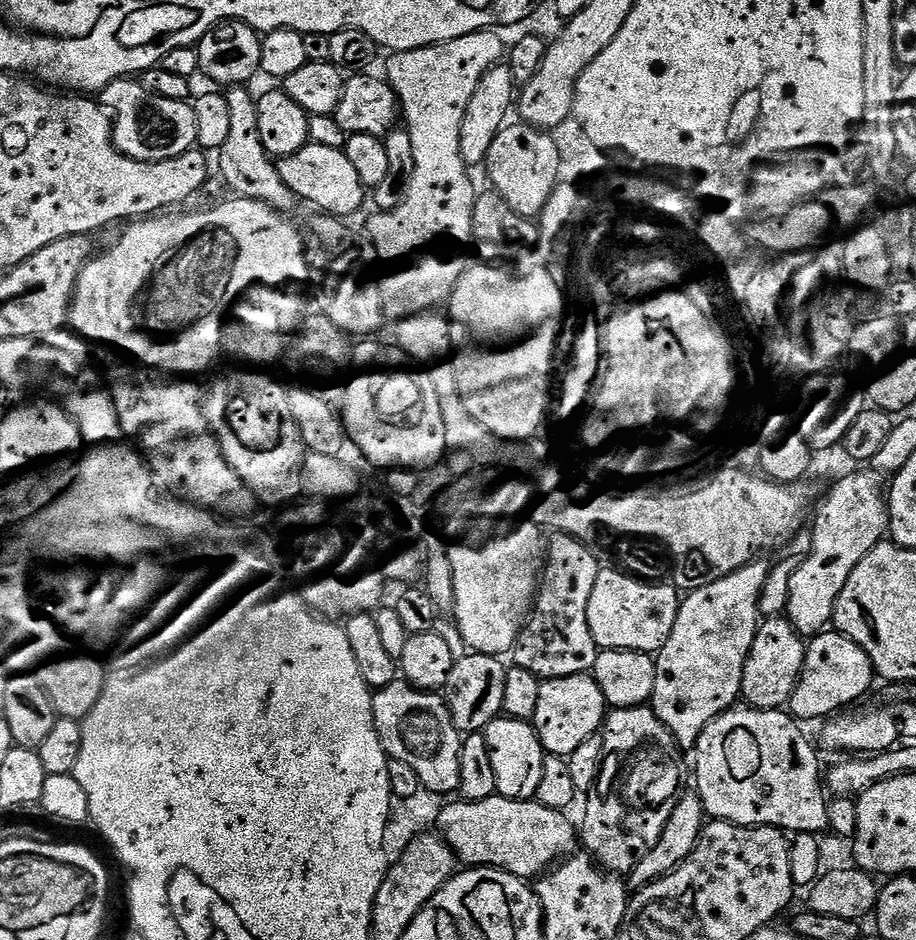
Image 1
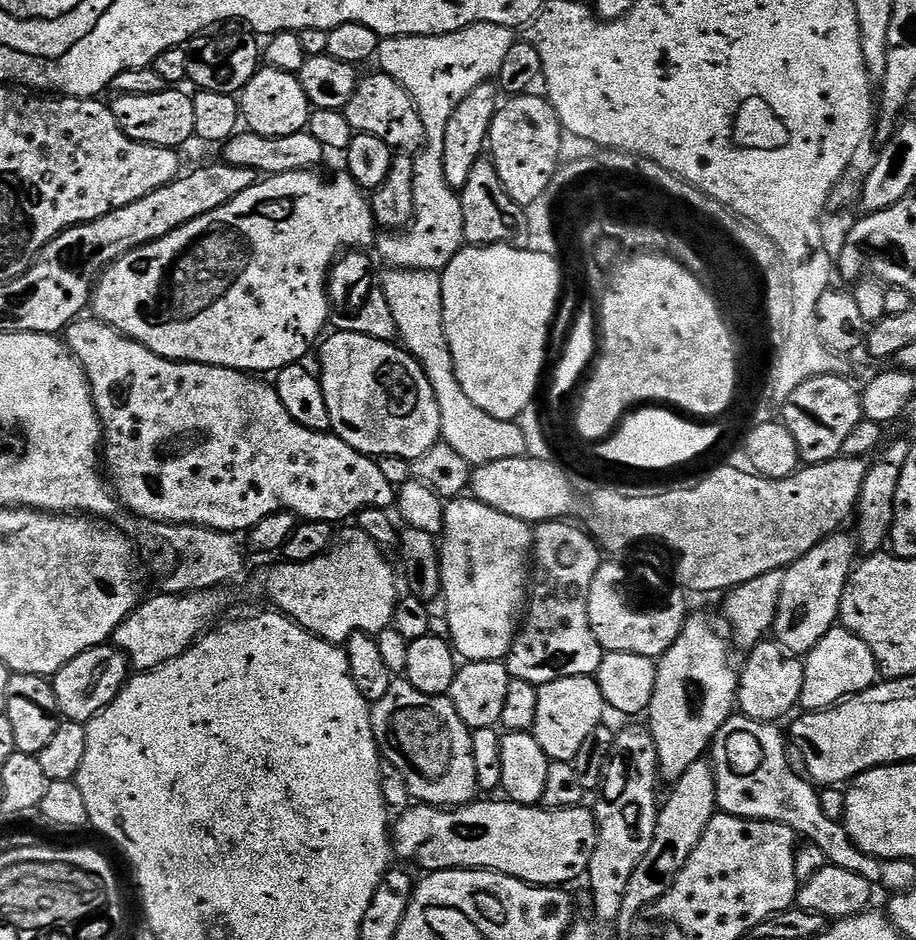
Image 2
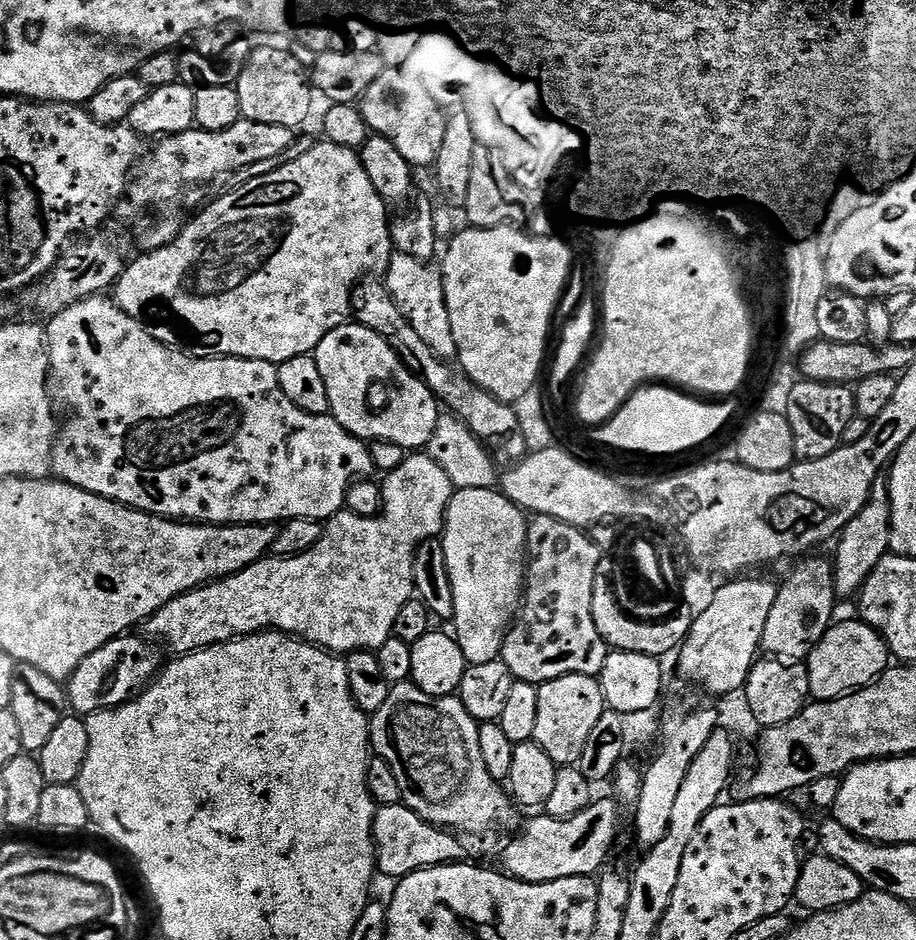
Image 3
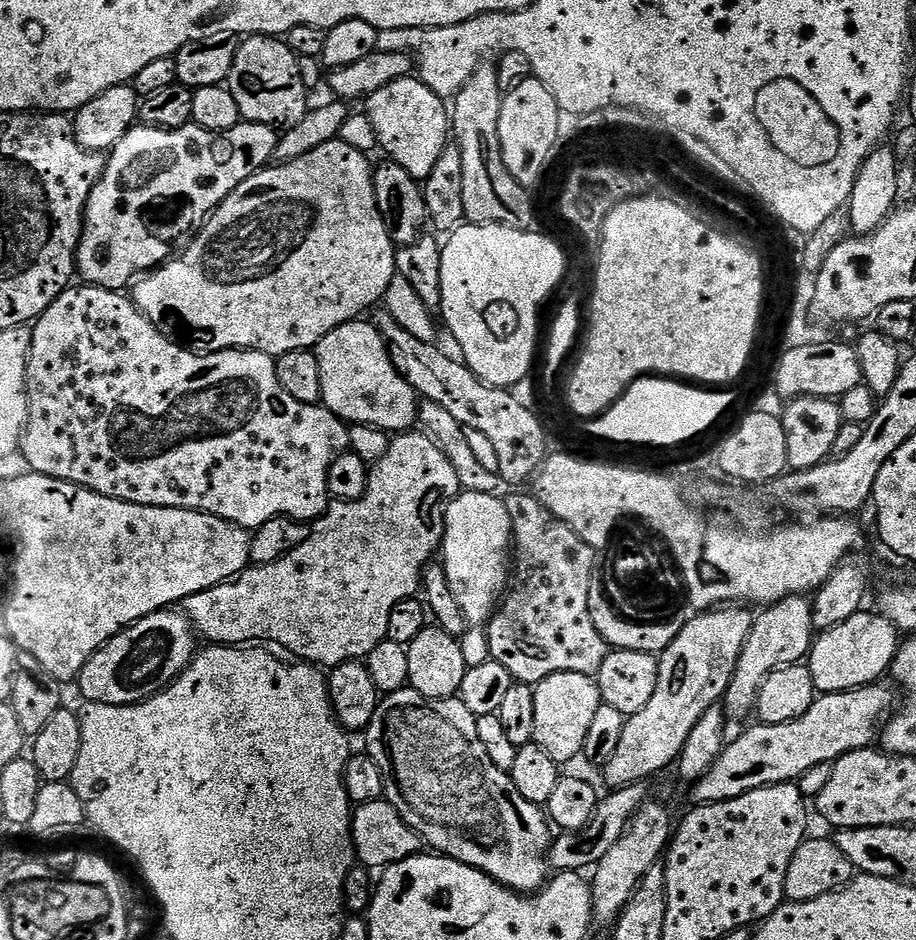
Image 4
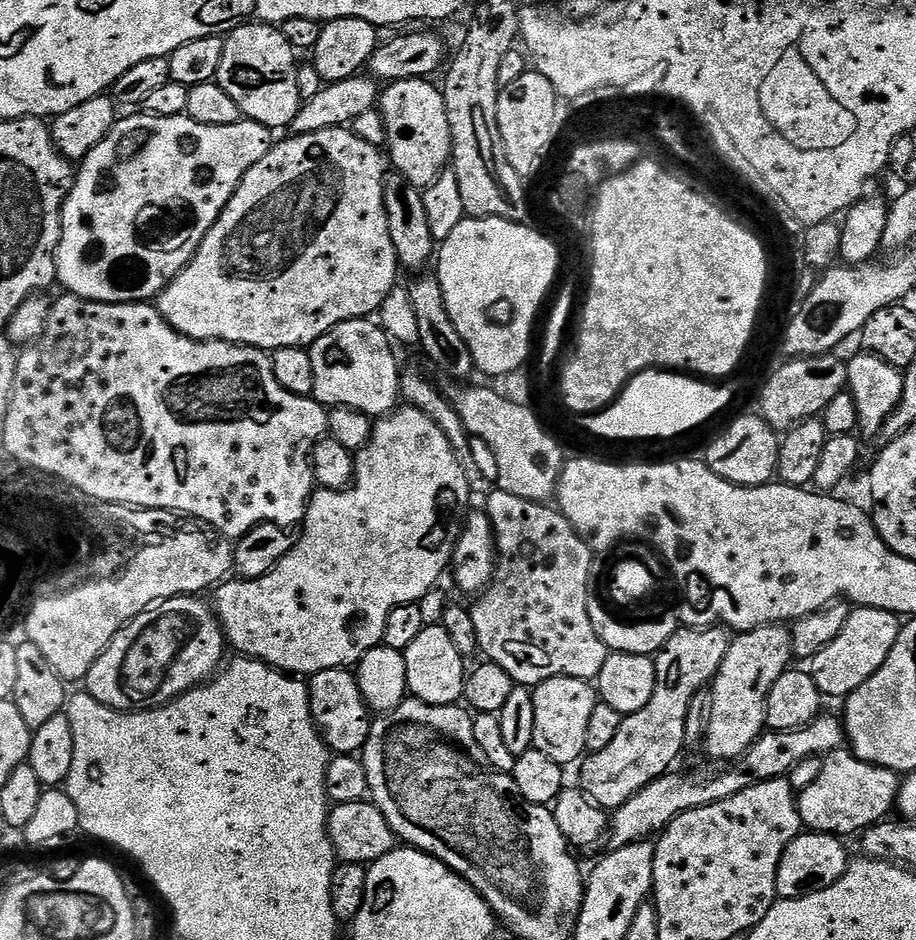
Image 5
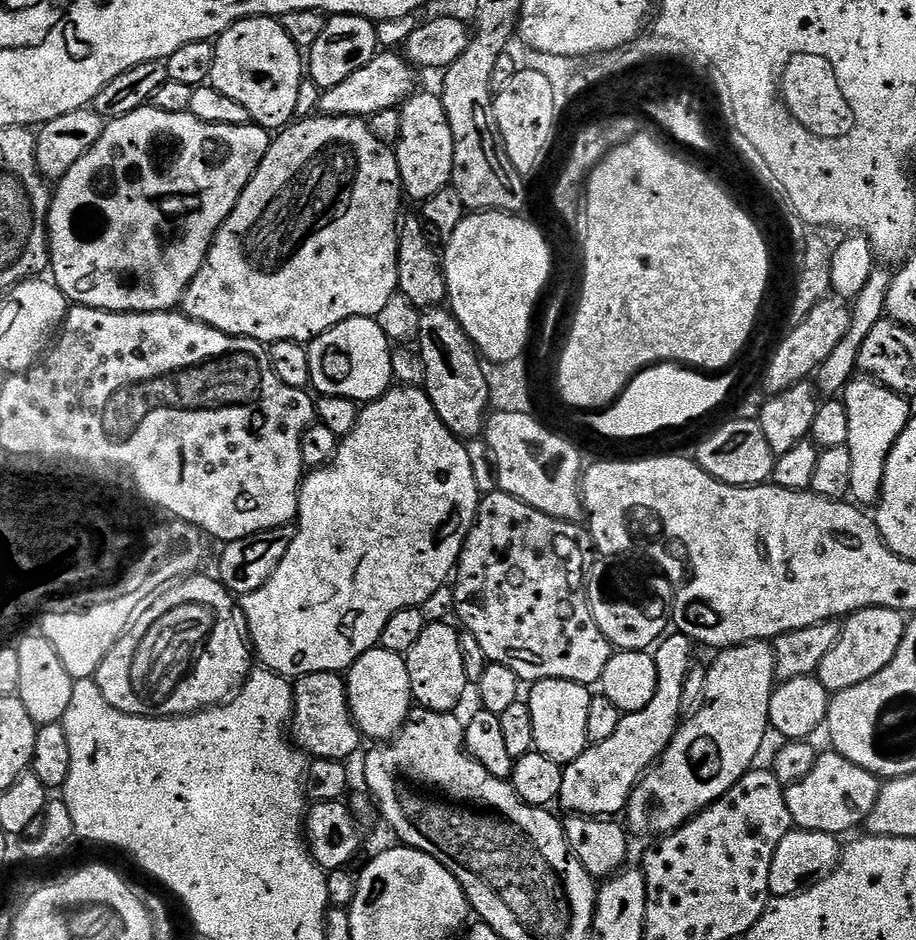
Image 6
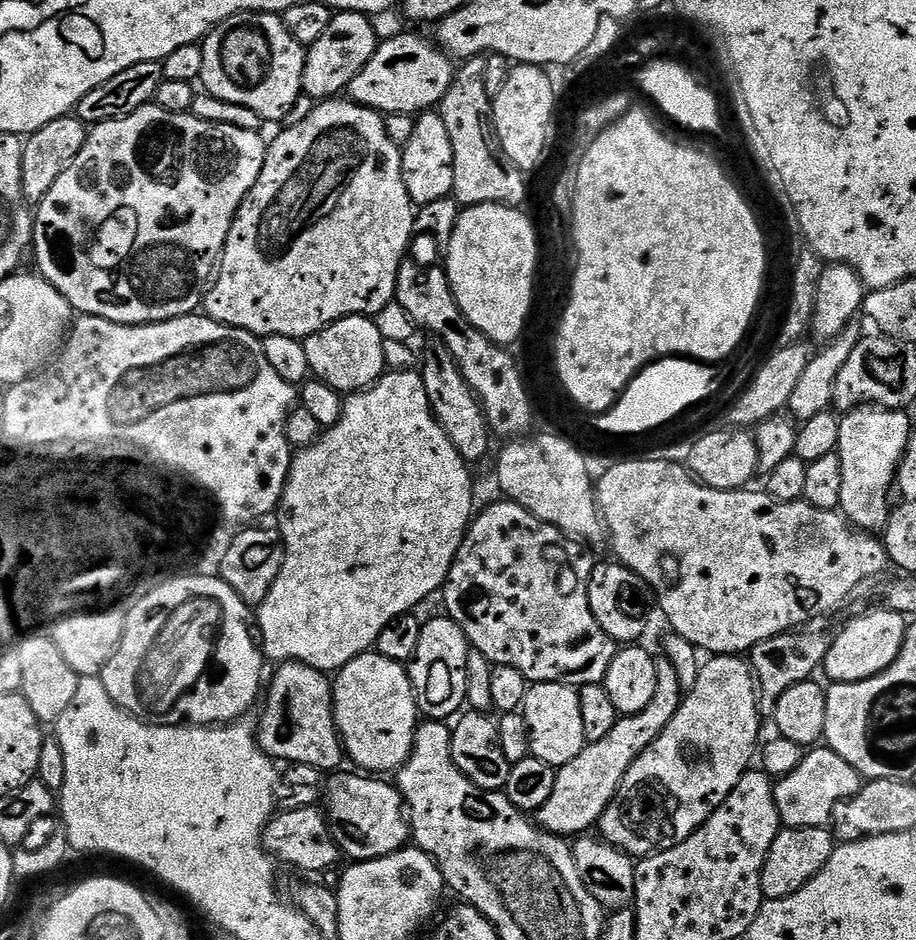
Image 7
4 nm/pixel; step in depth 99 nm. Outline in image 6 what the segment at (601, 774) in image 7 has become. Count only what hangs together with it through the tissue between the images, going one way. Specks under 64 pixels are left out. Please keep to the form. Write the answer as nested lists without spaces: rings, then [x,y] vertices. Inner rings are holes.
[[[668,634],[655,645],[656,669],[658,670],[658,690],[654,690],[654,698],[642,710],[621,715],[618,730],[606,738],[606,742],[598,742],[589,746],[572,764],[563,765],[562,790],[560,791],[559,807],[565,808],[565,813],[577,816],[598,816],[612,818],[616,811],[623,809],[628,802],[628,795],[632,793],[641,776],[659,760],[661,754],[668,748],[669,742],[674,738],[676,729],[682,723],[680,707],[684,679],[694,664],[692,659],[693,641],[679,634]]]

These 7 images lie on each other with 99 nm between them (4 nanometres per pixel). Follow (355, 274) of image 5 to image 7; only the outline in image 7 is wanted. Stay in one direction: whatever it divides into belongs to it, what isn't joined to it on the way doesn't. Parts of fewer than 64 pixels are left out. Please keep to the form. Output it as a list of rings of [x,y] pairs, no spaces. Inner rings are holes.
[[[333,98],[317,103],[304,121],[285,127],[284,132],[278,133],[273,140],[270,140],[262,174],[258,174],[258,182],[254,182],[250,194],[242,202],[230,226],[230,234],[226,238],[226,246],[220,256],[218,271],[204,293],[202,308],[210,319],[222,322],[226,326],[252,332],[261,338],[282,334],[286,338],[303,342],[308,336],[321,332],[347,316],[375,318],[386,305],[393,303],[398,270],[409,255],[408,243],[416,232],[417,209],[413,205],[410,194],[406,190],[406,182],[402,178],[401,145],[394,143],[390,134],[386,134],[384,122],[385,117],[373,108],[356,104],[347,98]]]

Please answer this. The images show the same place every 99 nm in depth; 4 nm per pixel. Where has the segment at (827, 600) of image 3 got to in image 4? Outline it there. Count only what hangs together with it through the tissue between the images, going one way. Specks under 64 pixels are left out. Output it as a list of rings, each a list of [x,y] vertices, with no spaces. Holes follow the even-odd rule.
[[[794,596],[790,600],[779,600],[776,604],[769,604],[763,609],[761,616],[757,615],[752,622],[750,638],[746,638],[746,646],[742,646],[742,654],[738,658],[738,666],[734,670],[734,678],[730,682],[728,692],[722,701],[729,717],[744,716],[756,707],[756,695],[760,693],[762,682],[771,672],[786,668],[789,664],[801,663],[812,651],[814,629],[812,626],[812,605],[804,596]]]

